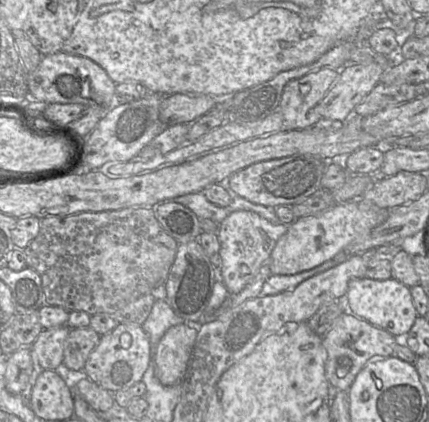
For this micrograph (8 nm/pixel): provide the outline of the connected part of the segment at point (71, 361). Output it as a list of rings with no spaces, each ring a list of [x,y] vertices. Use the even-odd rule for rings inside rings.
[[[90,326],[70,329],[64,342],[63,364],[71,370],[84,371],[84,366],[100,341],[101,336]]]

